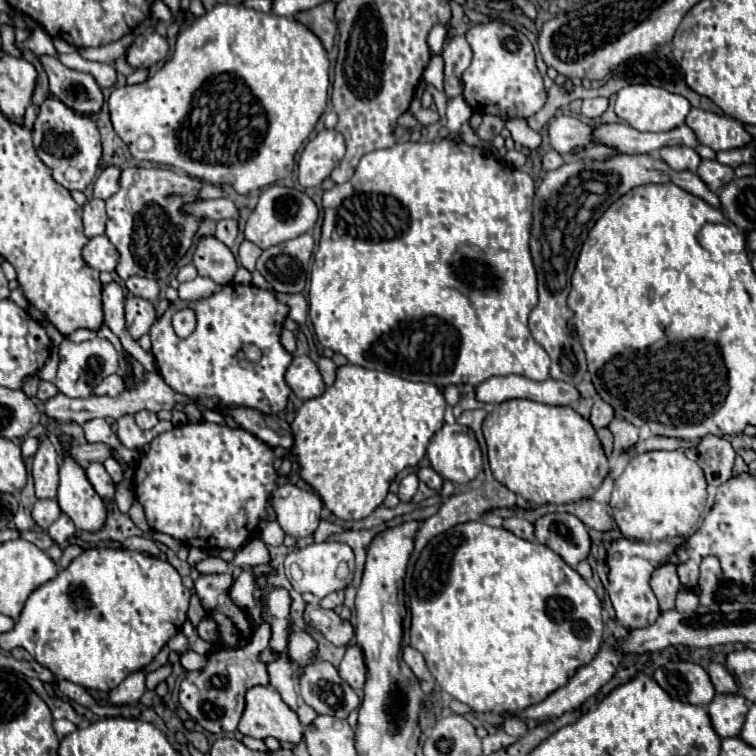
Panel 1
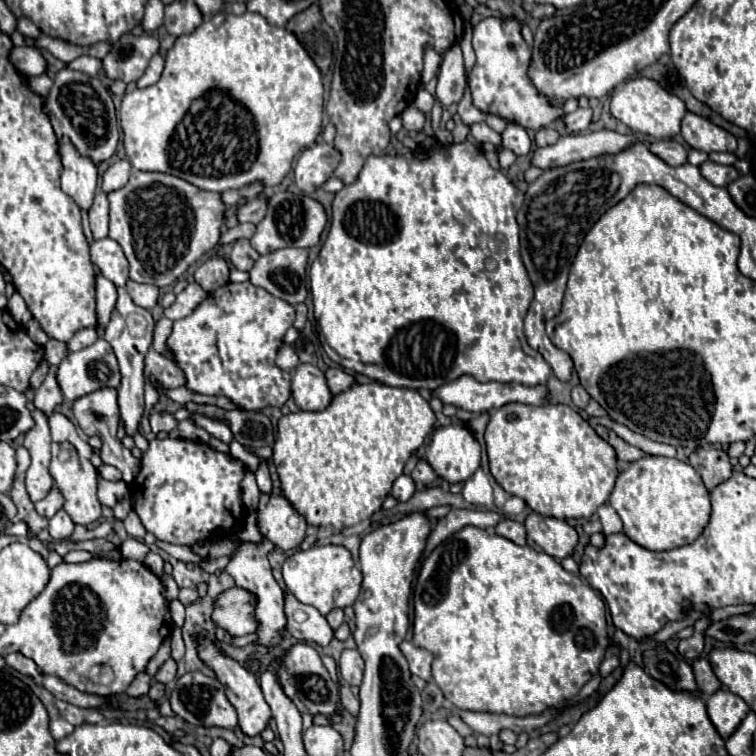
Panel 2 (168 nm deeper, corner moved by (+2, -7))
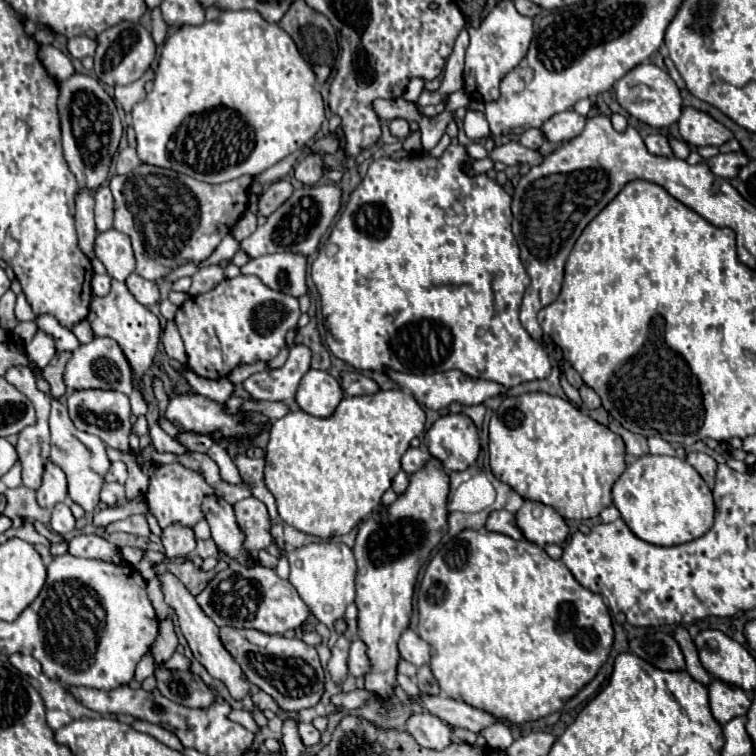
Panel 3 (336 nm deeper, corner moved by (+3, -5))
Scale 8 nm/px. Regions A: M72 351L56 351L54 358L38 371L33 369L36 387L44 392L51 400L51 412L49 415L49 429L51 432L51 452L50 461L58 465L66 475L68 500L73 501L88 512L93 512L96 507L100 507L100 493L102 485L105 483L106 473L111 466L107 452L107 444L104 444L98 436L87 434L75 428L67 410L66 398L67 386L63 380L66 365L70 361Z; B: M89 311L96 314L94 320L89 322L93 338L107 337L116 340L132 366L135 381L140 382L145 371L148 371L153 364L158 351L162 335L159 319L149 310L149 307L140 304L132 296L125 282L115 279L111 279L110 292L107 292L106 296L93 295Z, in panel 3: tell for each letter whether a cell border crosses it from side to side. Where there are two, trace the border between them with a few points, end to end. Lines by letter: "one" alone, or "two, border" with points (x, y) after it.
A: two, border (41, 371), (41, 376), (50, 387), (50, 392), (61, 399)
B: one

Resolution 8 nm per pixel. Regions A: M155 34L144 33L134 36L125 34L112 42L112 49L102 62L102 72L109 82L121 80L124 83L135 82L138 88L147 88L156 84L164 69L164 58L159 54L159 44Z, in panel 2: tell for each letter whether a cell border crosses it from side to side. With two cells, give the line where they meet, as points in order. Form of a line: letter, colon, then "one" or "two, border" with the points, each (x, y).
A: two, border (158, 53), (149, 60), (148, 65), (136, 82)

